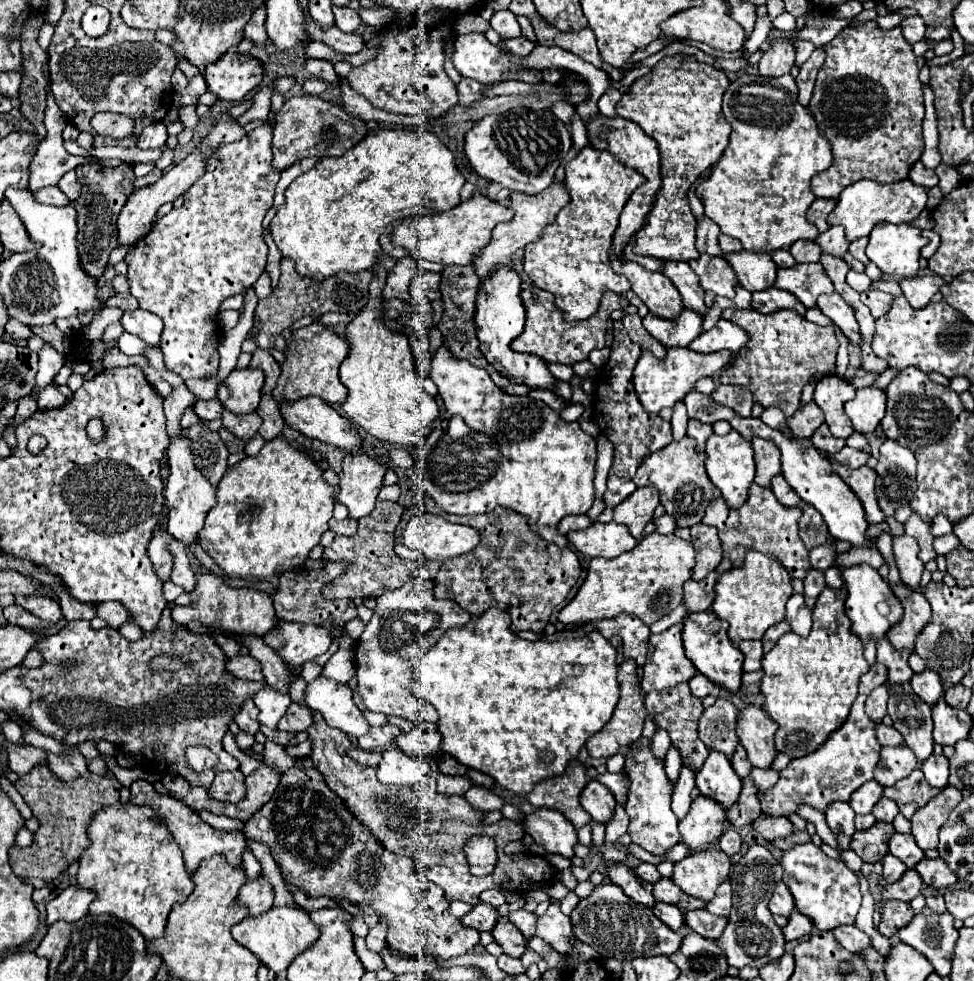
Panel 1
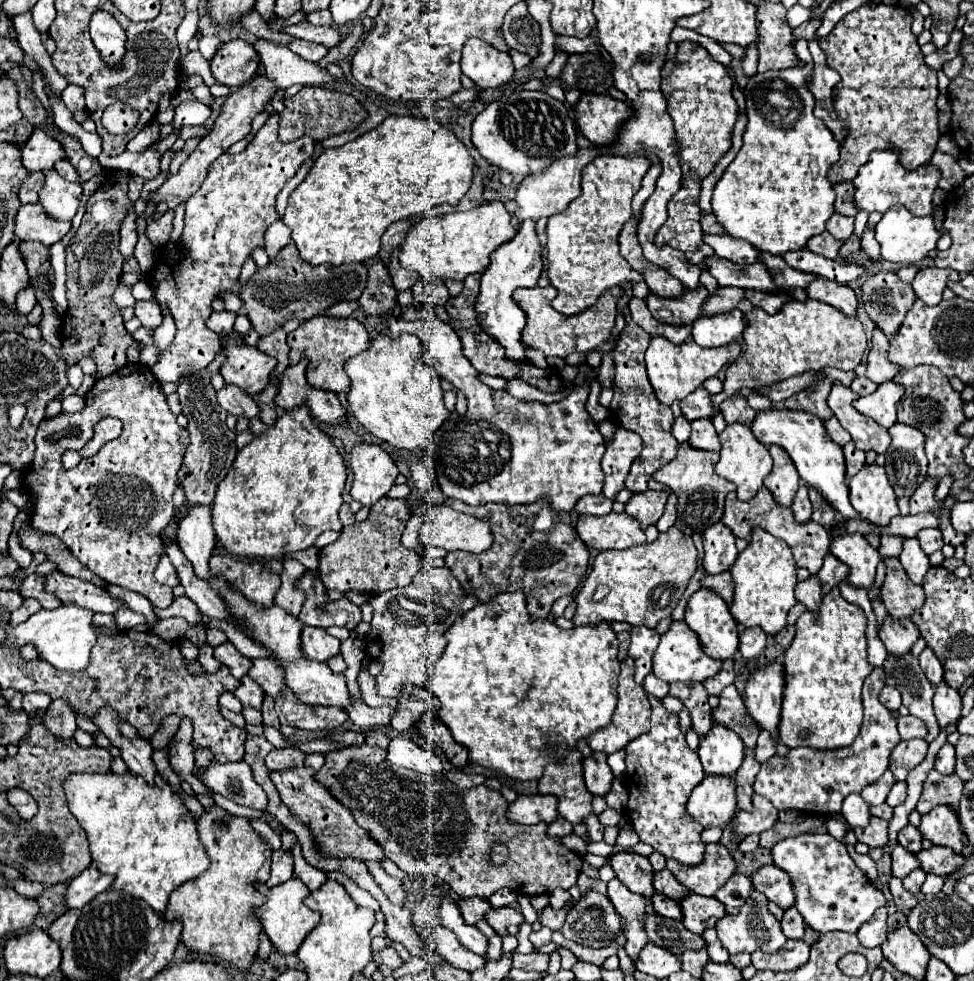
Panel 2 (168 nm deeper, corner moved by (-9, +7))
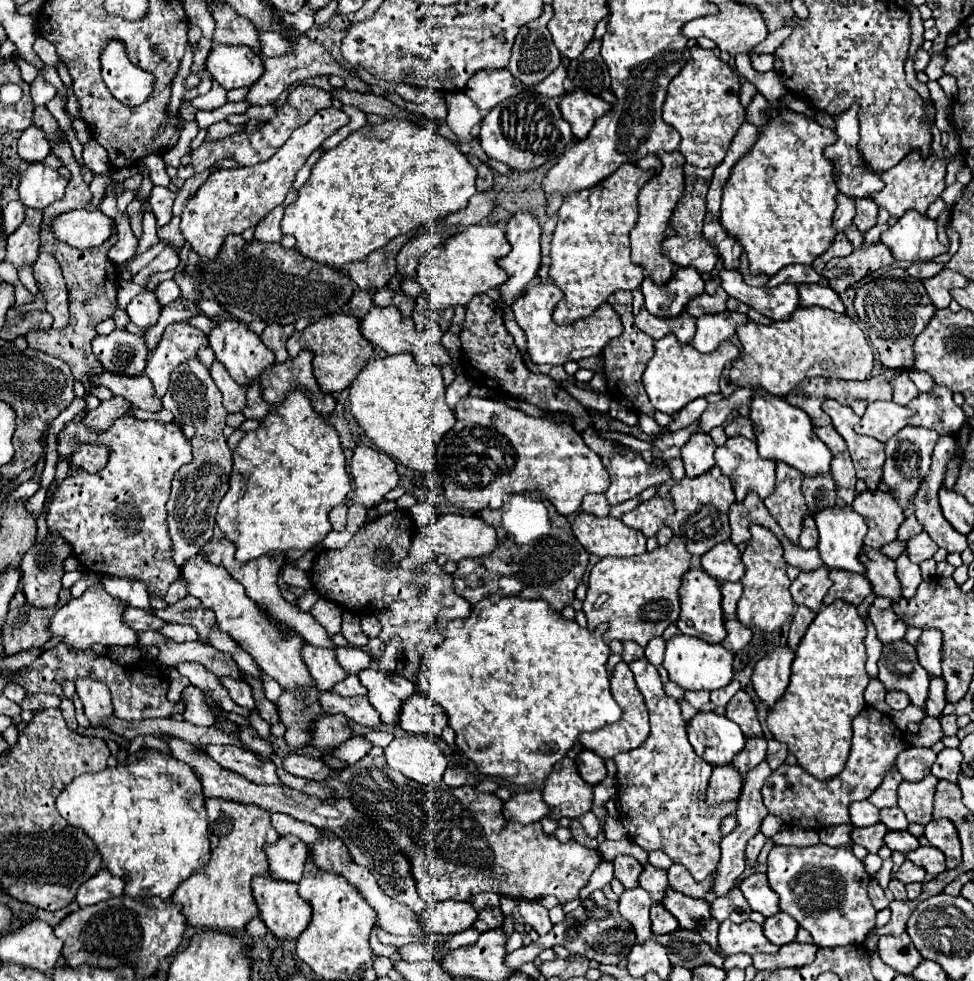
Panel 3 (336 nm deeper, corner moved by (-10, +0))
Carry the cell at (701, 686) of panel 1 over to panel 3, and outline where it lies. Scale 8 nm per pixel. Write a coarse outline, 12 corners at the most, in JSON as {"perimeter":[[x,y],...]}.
{"perimeter":[[739,682],[717,688],[711,692],[715,706],[725,706],[737,692]]}

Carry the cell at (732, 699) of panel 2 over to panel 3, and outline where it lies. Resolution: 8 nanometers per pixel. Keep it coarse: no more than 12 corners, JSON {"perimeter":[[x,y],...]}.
{"perimeter":[[745,690],[727,704],[725,716],[749,738],[761,736],[757,708]]}

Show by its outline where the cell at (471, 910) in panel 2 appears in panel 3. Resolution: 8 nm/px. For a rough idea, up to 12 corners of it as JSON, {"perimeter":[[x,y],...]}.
{"perimeter":[[445,900],[419,914],[421,928],[457,934],[475,922],[469,902]]}

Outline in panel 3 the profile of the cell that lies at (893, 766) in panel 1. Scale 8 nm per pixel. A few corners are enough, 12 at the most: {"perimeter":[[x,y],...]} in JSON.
{"perimeter":[[909,746],[895,766],[905,780],[917,782],[931,772],[935,752]]}

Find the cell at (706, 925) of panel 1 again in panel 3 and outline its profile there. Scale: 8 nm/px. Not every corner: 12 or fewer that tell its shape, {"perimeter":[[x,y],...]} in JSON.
{"perimeter":[[667,888],[661,904],[681,928],[695,930],[711,916],[707,900]]}

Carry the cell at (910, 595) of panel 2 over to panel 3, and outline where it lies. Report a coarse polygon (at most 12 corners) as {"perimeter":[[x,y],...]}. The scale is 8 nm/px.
{"perimeter":[[863,548],[859,560],[877,596],[901,598],[895,562]]}

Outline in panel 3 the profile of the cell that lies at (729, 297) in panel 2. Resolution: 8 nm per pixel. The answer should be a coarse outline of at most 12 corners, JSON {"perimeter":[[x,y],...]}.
{"perimeter":[[703,292],[691,298],[685,310],[695,318],[725,312],[727,292]]}

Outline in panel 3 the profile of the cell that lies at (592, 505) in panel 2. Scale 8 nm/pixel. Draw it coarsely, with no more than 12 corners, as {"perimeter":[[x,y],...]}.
{"perimeter":[[587,494],[581,510],[609,516],[611,506],[603,494]]}

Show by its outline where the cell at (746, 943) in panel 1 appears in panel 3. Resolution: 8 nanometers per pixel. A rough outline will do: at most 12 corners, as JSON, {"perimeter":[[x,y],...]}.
{"perimeter":[[751,920],[721,922],[718,944],[723,956],[779,950]]}

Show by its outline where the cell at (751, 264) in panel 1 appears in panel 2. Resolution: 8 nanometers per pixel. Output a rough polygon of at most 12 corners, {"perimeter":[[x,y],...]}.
{"perimeter":[[704,235],[718,257],[756,263],[760,253],[730,235]]}

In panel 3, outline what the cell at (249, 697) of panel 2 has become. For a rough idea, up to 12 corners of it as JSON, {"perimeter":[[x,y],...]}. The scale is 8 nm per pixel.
{"perimeter":[[231,676],[219,680],[235,704],[255,708],[251,686]]}

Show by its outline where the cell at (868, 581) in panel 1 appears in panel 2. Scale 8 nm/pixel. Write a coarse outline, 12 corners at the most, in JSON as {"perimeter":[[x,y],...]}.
{"perimeter":[[836,531],[830,553],[848,565],[846,581],[870,591],[880,553],[864,535]]}

